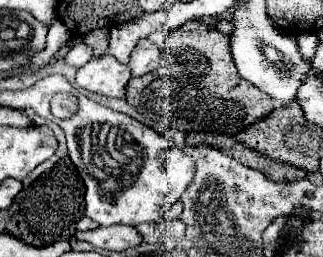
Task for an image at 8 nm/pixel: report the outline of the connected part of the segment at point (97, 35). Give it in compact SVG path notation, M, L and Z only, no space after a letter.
M95 30L83 38L87 46L93 48L93 58L101 58L107 52L107 42L109 42L109 30Z

